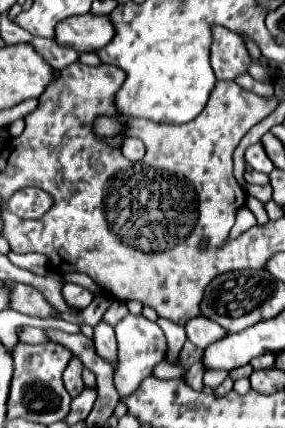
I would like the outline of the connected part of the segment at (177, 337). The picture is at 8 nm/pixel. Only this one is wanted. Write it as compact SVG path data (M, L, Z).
M159 317L156 322L163 333L165 333L165 337L167 337L167 345L169 345L169 357L167 357L167 361L175 363L177 353L181 351L181 347L183 347L187 340L184 326L177 325L162 317Z

